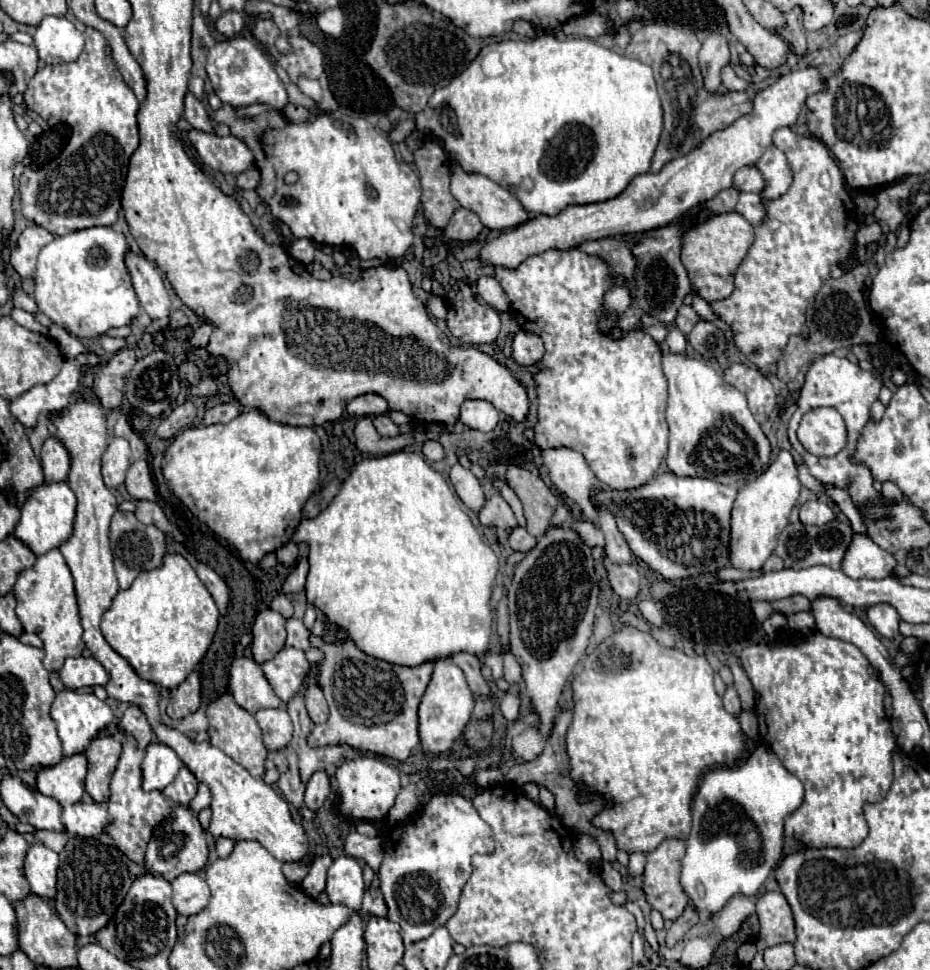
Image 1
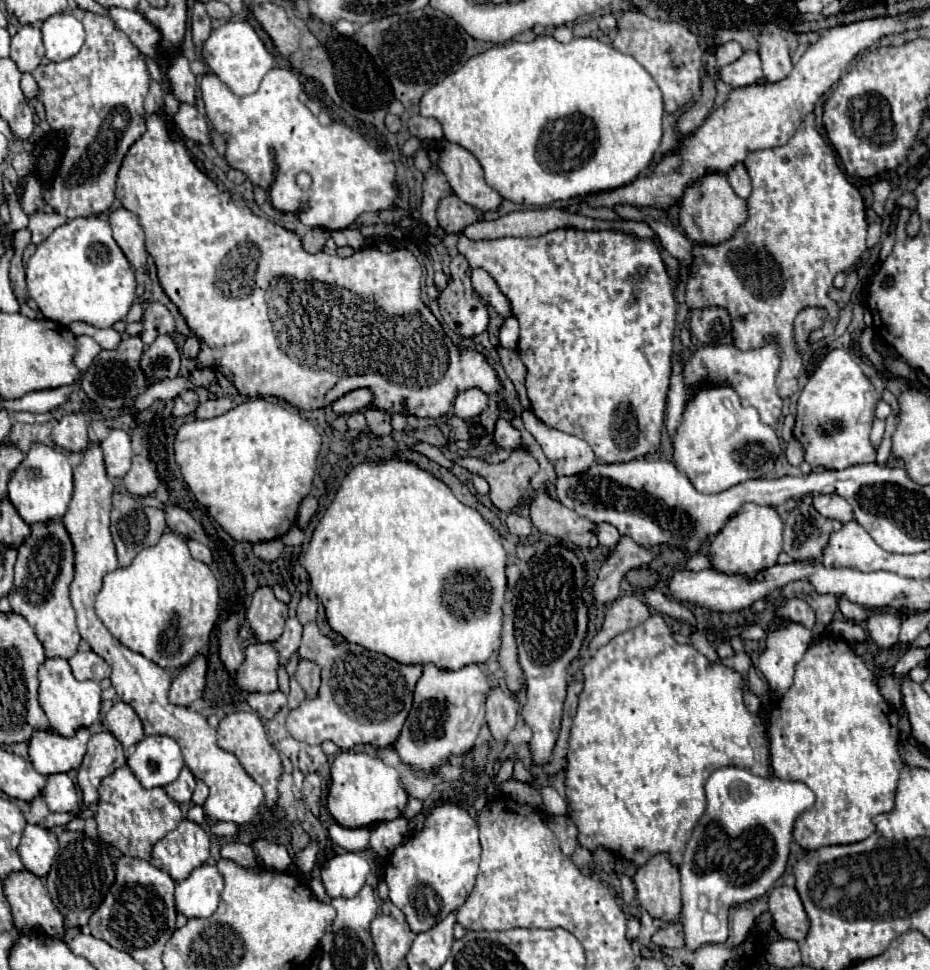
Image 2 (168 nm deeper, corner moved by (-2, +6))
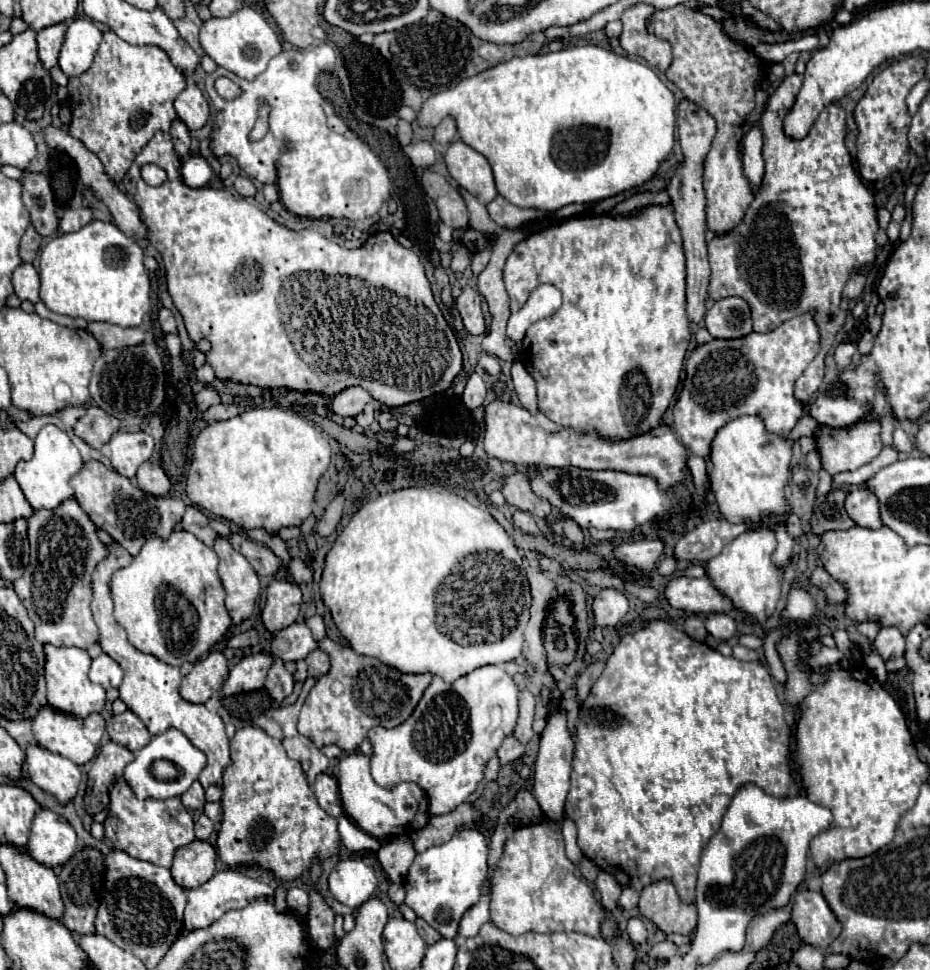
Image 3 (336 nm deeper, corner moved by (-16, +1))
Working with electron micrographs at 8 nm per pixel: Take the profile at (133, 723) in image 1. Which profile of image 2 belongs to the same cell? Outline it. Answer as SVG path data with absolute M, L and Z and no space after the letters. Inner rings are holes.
M114 702L114 706L102 720L102 728L114 734L114 738L124 746L124 750L130 750L144 738L140 718L126 702Z

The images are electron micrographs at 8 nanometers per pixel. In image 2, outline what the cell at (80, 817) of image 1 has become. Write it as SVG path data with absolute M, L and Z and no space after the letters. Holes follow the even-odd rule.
M68 774L46 776L42 800L50 812L80 812L84 808L76 794L74 782L68 778Z

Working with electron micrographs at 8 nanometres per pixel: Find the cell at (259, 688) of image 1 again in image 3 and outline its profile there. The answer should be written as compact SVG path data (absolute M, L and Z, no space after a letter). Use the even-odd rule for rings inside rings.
M218 537L214 551L218 553L220 565L218 575L226 589L226 609L230 613L232 625L240 625L250 619L256 607L256 597L260 595L260 581L246 557L232 549L232 545Z

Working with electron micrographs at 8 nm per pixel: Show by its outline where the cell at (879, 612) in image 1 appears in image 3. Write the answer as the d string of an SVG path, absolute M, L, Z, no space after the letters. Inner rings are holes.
M882 627L874 641L874 647L884 661L902 657L906 651L906 637L896 627Z

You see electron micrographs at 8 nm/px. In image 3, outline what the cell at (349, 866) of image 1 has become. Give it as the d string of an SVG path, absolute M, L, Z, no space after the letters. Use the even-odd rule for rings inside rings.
M348 859L340 861L330 877L328 877L328 887L332 895L348 907L362 905L368 901L368 897L374 895L378 887L378 879L372 867L368 867L362 859Z

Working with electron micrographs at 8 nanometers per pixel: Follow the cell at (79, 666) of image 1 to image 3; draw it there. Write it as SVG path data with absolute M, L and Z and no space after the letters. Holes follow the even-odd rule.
M102 653L96 659L92 659L90 681L102 685L106 691L112 689L112 687L120 687L120 683L122 683L122 669L112 657Z

